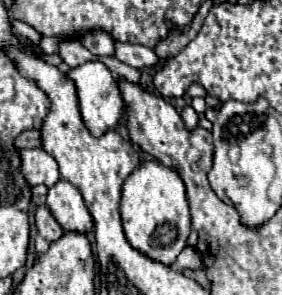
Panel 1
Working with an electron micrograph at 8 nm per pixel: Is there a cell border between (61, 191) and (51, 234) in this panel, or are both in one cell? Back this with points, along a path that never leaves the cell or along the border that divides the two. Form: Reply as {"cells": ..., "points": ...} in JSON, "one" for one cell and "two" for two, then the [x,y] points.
{"cells":"two","points":[[46,205],[58,221],[58,224],[63,228],[63,231]]}

